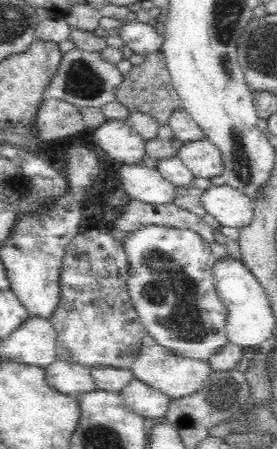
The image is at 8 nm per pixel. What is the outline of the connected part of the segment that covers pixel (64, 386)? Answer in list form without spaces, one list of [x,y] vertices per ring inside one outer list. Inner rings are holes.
[[[58,359],[45,367],[45,380],[48,386],[66,395],[97,389],[89,368]]]

